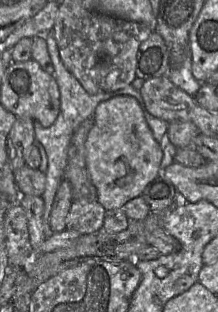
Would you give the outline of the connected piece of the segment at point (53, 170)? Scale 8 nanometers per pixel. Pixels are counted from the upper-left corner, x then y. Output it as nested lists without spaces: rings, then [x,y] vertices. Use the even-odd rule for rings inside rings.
[[[53,29],[50,30],[49,33],[46,35],[46,40],[48,52],[51,57],[52,64],[54,66],[53,77],[55,78],[60,91],[60,111],[54,123],[49,127],[45,128],[40,124],[39,121],[34,121],[35,140],[43,145],[48,158],[48,168],[46,171],[46,186],[41,196],[44,201],[43,224],[44,221],[49,221],[50,213],[52,210],[52,203],[54,203],[59,184],[63,180],[64,171],[68,162],[67,153],[70,140],[79,125],[88,117],[94,116],[94,111],[101,102],[119,95],[132,96],[139,102],[147,124],[152,130],[154,138],[158,142],[161,141],[163,135],[168,131],[168,123],[165,120],[156,118],[145,110],[145,103],[143,101],[140,91],[135,89],[132,85],[129,85],[126,88],[117,91],[103,92],[95,95],[86,92],[86,90],[82,87],[76,77],[72,73],[70,73],[65,67],[60,57],[60,52],[58,50],[57,42],[55,39],[55,32]]]

